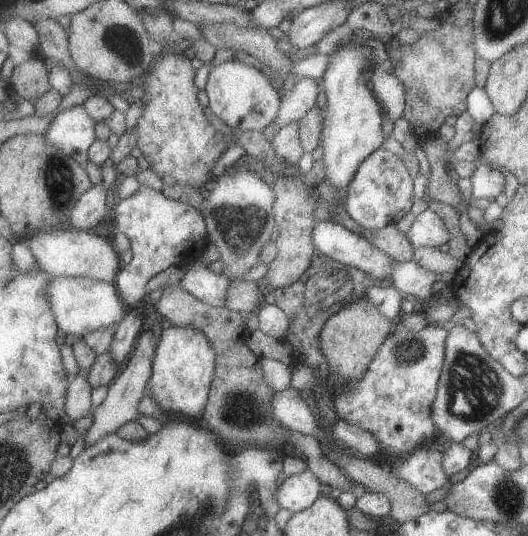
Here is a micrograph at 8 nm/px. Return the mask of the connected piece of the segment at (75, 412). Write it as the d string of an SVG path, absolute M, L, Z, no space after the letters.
M80 373L70 378L65 391L64 411L71 421L79 420L92 411L91 390L86 377Z

